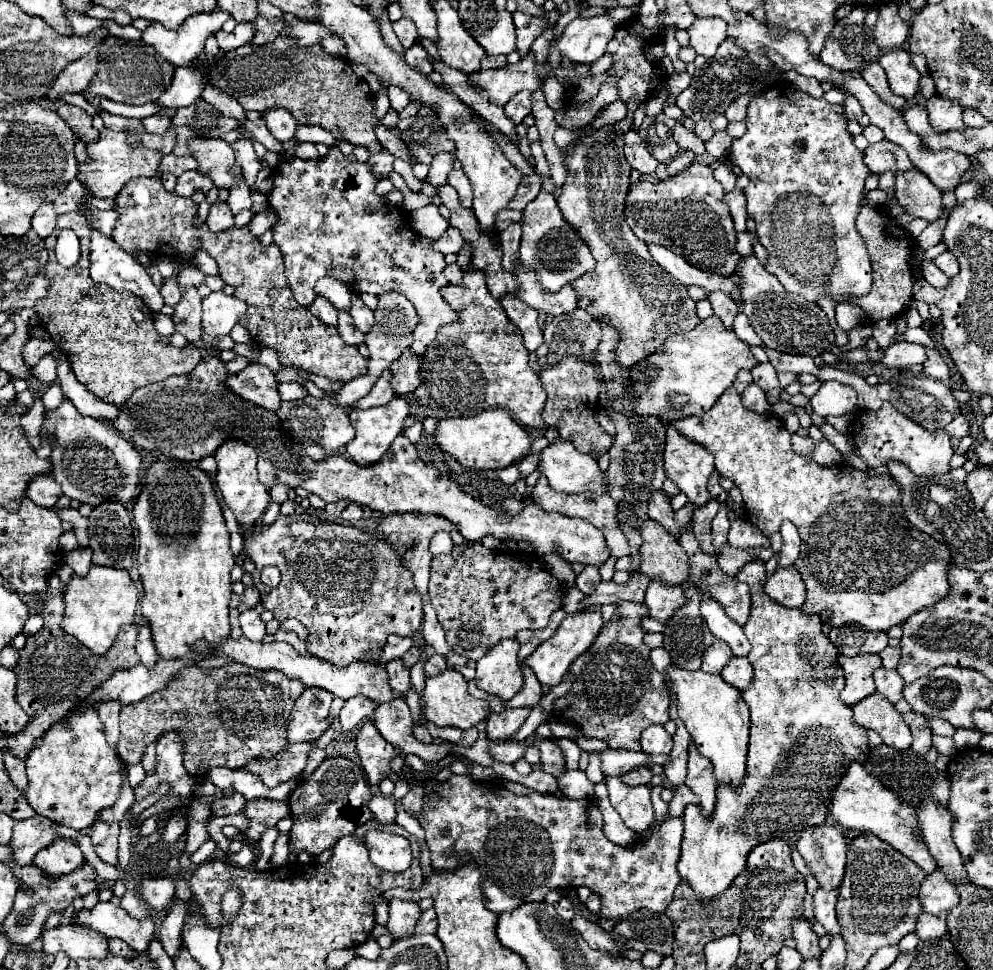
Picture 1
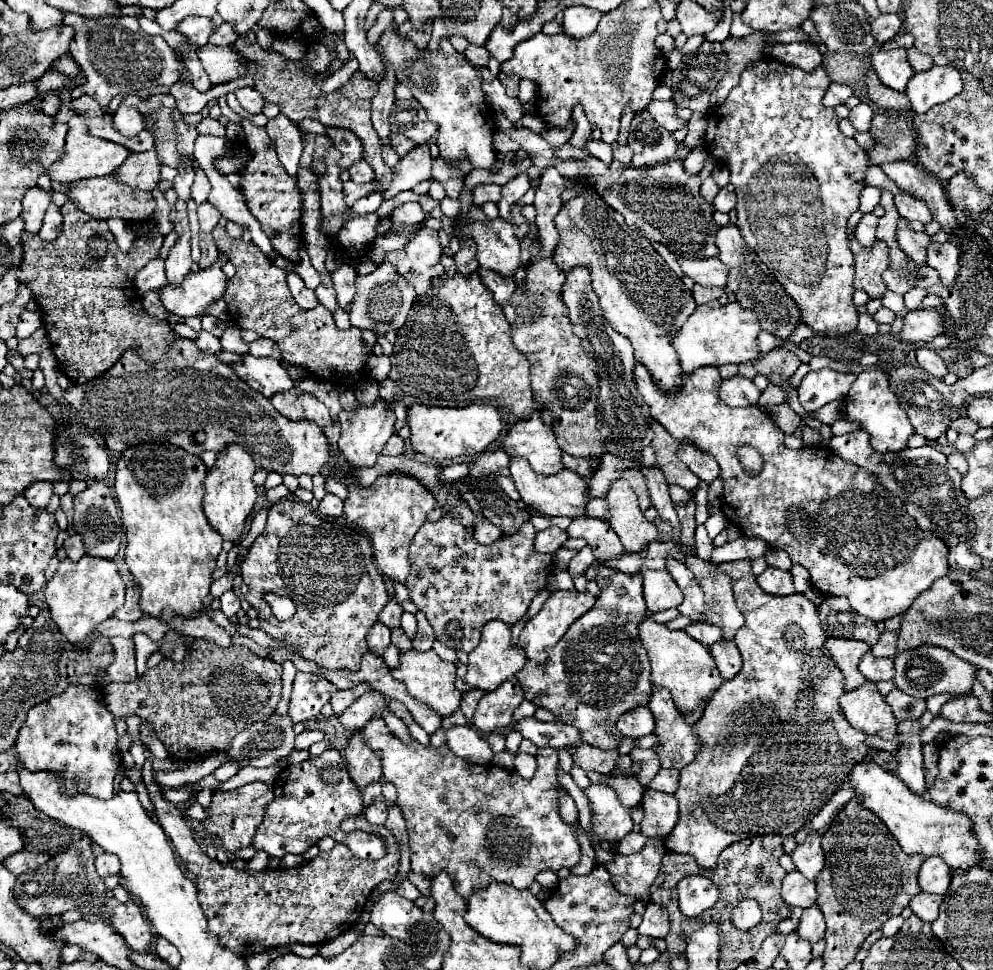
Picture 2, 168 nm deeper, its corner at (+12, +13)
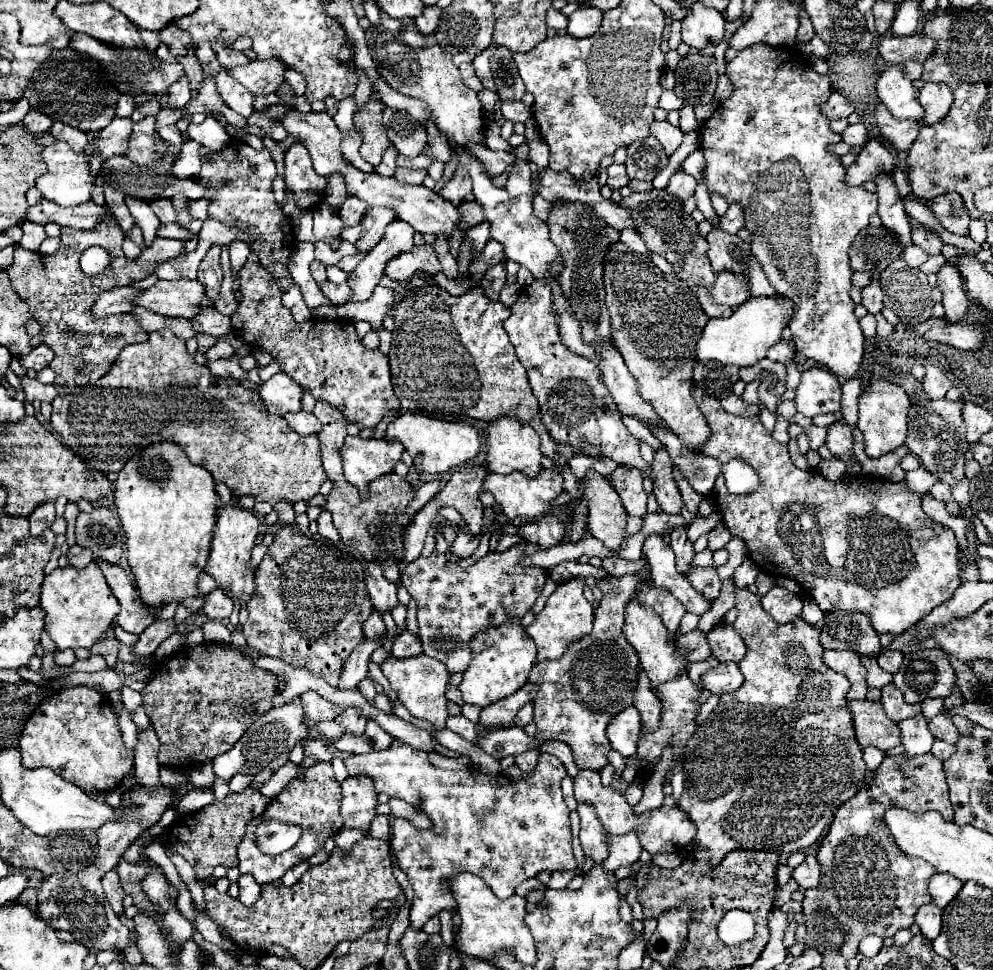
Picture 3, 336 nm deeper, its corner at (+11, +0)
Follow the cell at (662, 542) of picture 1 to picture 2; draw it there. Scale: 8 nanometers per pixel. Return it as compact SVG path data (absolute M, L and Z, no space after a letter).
M626 479L614 481L606 497L610 505L610 527L616 531L628 553L640 553L642 547L660 539L660 531L644 517L638 497Z

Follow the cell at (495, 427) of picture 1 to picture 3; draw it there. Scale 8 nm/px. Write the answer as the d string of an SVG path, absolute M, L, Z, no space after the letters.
M401 414L397 416L385 432L387 440L397 440L411 454L413 464L423 472L449 472L455 466L461 466L465 460L475 458L481 452L483 434L465 422L445 422L419 414Z

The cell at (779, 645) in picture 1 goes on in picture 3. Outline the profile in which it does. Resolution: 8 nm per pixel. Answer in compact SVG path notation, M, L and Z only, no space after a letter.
M747 588L743 590L735 590L737 600L735 600L735 608L739 610L737 622L735 622L735 630L737 634L743 638L745 646L747 646L747 654L745 658L739 662L739 670L745 678L743 686L735 692L731 692L727 696L727 701L731 701L731 706L717 706L703 724L697 726L693 738L687 742L685 746L685 762L683 762L683 774L685 774L685 792L679 798L679 806L689 814L689 818L693 820L693 824L697 826L697 836L695 840L689 844L689 848L707 848L709 856L711 856L711 866L717 866L723 856L731 850L771 850L777 854L791 854L797 850L805 850L811 844L817 842L817 838L821 836L821 832L825 828L829 828L835 810L849 798L853 798L859 792L859 784L863 782L867 770L865 770L865 762L861 758L861 746L855 740L855 732L853 732L853 716L849 710L843 710L847 706L847 692L849 692L849 680L843 674L833 672L831 668L827 668L821 660L823 648L819 644L819 630L813 628L811 624L807 624L803 618L797 618L791 624L777 624L763 608L761 608L761 600L757 594L749 592Z

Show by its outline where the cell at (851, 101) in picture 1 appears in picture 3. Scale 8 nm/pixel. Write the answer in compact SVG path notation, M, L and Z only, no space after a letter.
M833 90L829 100L821 106L821 114L827 116L829 120L833 120L833 118L847 118L853 112L855 112L853 104L847 98L843 98L837 90Z

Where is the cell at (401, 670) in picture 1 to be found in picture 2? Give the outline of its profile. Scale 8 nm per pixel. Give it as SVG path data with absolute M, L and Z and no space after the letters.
M374 623L372 629L370 629L368 635L366 635L366 641L368 641L370 651L372 651L374 655L380 655L380 657L382 657L384 651L386 651L386 647L390 645L390 629L384 627L382 623Z

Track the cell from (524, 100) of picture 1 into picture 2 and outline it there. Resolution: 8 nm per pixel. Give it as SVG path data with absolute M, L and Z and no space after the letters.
M498 75L498 79L500 79L500 83L506 87L506 93L508 93L510 97L518 97L518 83L520 83L520 79L518 79L518 77Z

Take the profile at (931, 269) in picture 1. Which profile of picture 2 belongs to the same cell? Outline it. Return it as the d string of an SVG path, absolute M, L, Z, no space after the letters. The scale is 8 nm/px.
M900 219L896 239L898 239L900 249L908 255L908 259L918 263L920 267L926 265L926 247L930 243L930 237L926 233L916 233L916 231L908 229L908 221Z

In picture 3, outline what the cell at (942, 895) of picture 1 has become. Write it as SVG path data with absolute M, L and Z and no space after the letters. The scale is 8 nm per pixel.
M937 874L929 880L929 894L933 898L933 904L939 908L945 908L963 888L963 882L957 880L951 874Z

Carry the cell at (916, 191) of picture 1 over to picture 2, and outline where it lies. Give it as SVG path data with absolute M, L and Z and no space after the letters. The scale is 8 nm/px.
M900 191L894 195L894 203L900 211L900 215L906 219L906 221L920 221L920 223L928 223L932 221L932 215L928 211L928 205L920 199L916 199L914 195L910 195L908 191Z

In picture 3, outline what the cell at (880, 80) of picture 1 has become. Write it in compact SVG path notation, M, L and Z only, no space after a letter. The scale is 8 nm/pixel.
M881 102L877 104L875 120L877 120L877 126L887 142L891 142L899 152L909 152L909 148L913 146L913 142L919 134L919 128L921 128L919 122L893 118Z

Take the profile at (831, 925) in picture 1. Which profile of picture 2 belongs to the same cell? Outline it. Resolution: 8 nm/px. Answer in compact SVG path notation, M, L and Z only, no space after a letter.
M816 905L804 909L804 915L802 915L800 923L798 923L798 931L800 931L800 935L802 935L804 939L808 939L810 943L812 943L812 941L818 941L818 939L824 935L824 931L826 931L824 915L820 913L820 909L818 909Z

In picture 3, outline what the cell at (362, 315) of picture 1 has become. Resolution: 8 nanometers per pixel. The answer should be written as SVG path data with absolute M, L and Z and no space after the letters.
M323 282L321 284L321 290L323 294L333 302L333 304L345 304L349 300L349 294L351 294L351 288L347 282L343 284L333 284L333 282Z

